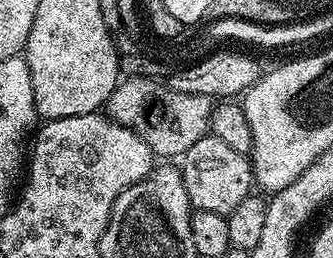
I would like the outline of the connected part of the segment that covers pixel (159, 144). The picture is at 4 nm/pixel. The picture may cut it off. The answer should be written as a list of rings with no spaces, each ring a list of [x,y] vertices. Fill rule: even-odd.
[[[133,76],[130,80],[122,79],[114,92],[109,96],[107,115],[116,124],[122,124],[141,133],[158,157],[184,156],[199,138],[210,135],[214,97],[203,94],[183,94],[171,86],[165,88],[148,80],[145,76]]]

